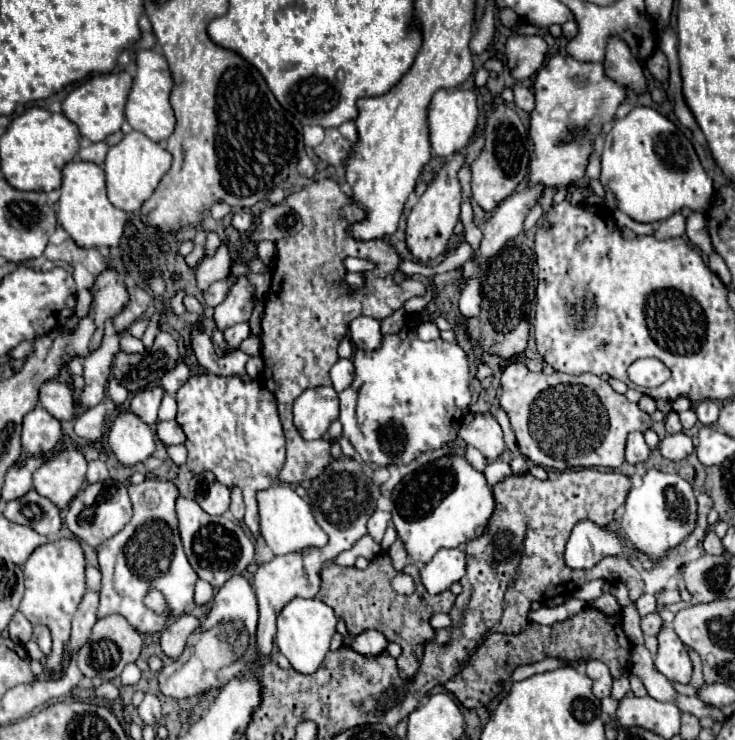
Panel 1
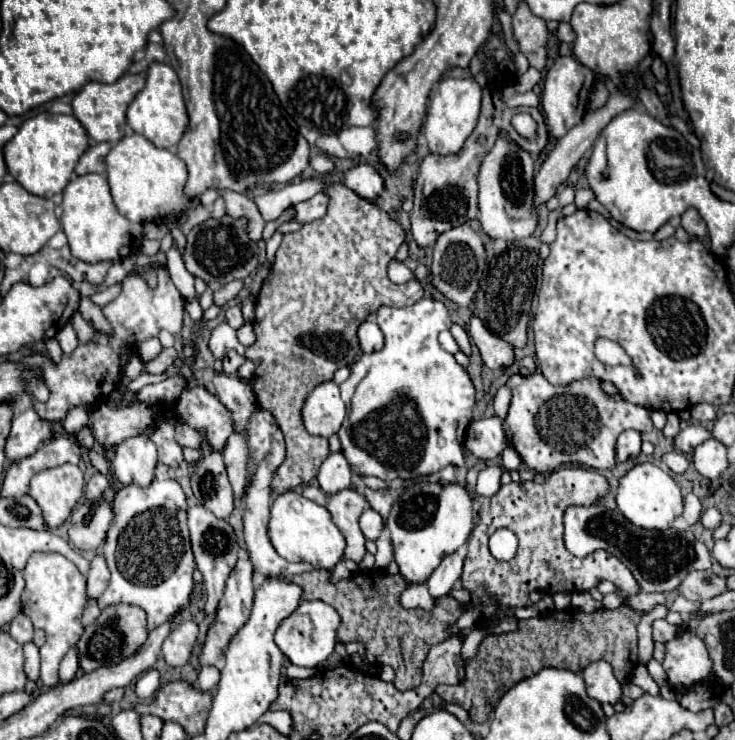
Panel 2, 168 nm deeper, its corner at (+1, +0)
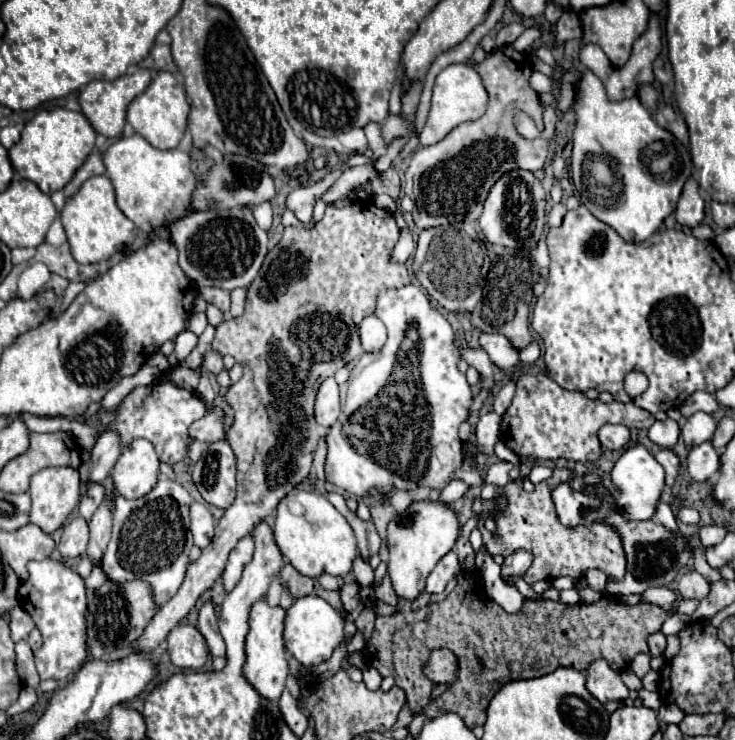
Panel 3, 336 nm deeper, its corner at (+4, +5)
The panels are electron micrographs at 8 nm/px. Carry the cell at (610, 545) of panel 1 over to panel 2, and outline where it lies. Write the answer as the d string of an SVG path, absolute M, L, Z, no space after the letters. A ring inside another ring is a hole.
M603 504L569 506L563 514L565 546L571 554L583 558L599 548L617 556L635 576L643 592L671 592L693 570L711 570L711 554L691 530L645 530L635 528L619 510L607 510Z

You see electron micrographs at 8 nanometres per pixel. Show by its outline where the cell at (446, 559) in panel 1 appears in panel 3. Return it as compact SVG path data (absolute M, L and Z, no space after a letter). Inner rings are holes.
M454 551L446 553L446 555L438 561L438 565L434 567L434 571L428 575L426 591L428 591L428 593L442 593L442 591L446 589L448 581L456 575L458 569L460 569L460 567L458 567L458 557L456 557L456 553L454 553Z

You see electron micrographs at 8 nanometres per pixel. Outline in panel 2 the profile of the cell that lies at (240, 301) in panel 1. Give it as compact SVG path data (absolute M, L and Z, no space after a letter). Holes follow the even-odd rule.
M227 322L219 324L219 326L211 332L211 338L209 338L209 344L207 344L207 346L209 346L211 354L213 354L217 360L223 360L231 348L241 348L235 330L233 330Z

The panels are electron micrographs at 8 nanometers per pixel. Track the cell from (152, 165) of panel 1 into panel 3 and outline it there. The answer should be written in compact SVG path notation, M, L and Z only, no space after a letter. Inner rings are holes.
M138 133L130 135L130 137L120 137L116 139L104 153L104 165L106 165L106 177L112 181L114 189L116 189L116 203L120 207L120 211L144 233L152 233L158 227L170 225L176 219L184 217L190 211L190 199L192 193L196 189L196 177L190 171L190 155L170 149L170 151L162 151L152 147L144 137L140 137Z

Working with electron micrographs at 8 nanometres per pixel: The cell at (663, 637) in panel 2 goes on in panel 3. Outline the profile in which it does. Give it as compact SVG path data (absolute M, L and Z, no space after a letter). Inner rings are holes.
M656 631L648 637L648 647L650 647L650 655L662 655L664 647L666 647L666 635L662 631Z

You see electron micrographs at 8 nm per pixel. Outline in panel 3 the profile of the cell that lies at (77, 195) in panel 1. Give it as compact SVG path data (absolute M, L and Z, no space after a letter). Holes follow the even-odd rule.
M96 175L90 177L82 183L82 187L66 199L66 205L60 213L72 257L82 263L100 263L112 257L118 251L126 251L134 237L136 237L136 227L134 223L118 209L114 201L114 187L106 175Z

